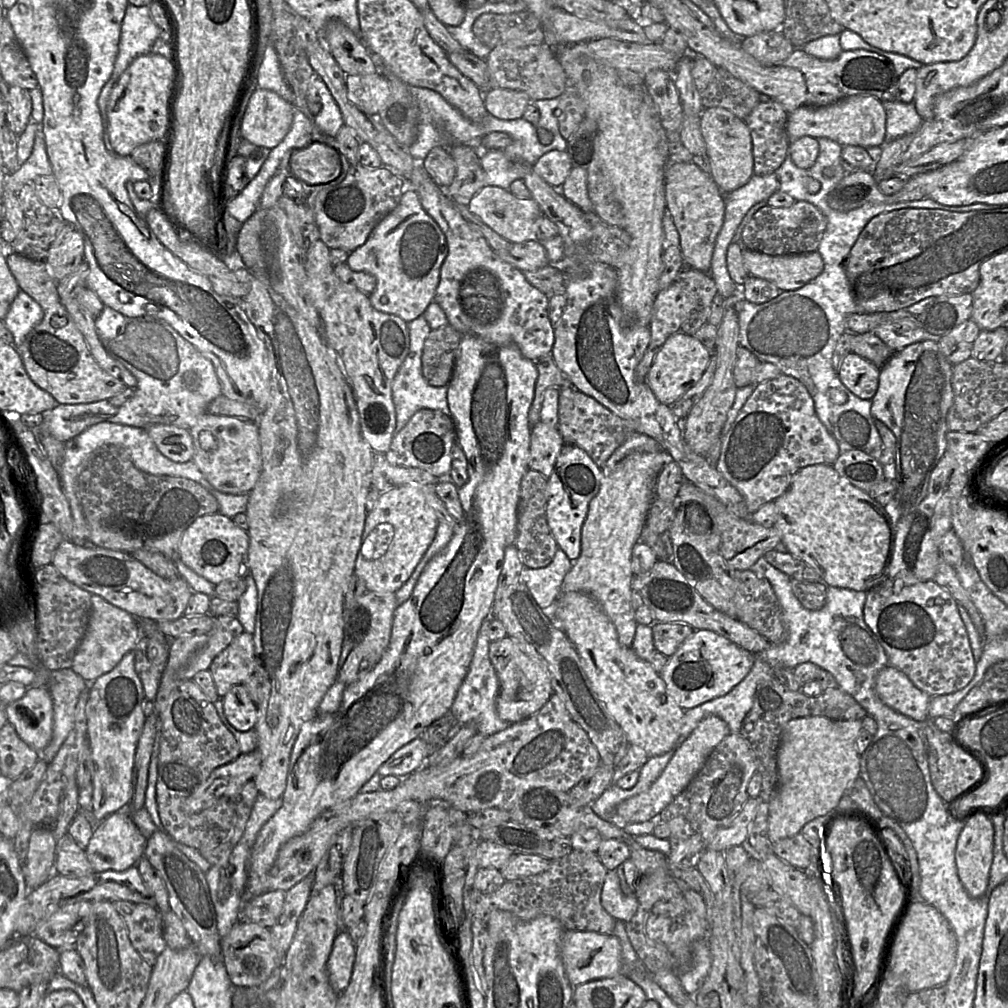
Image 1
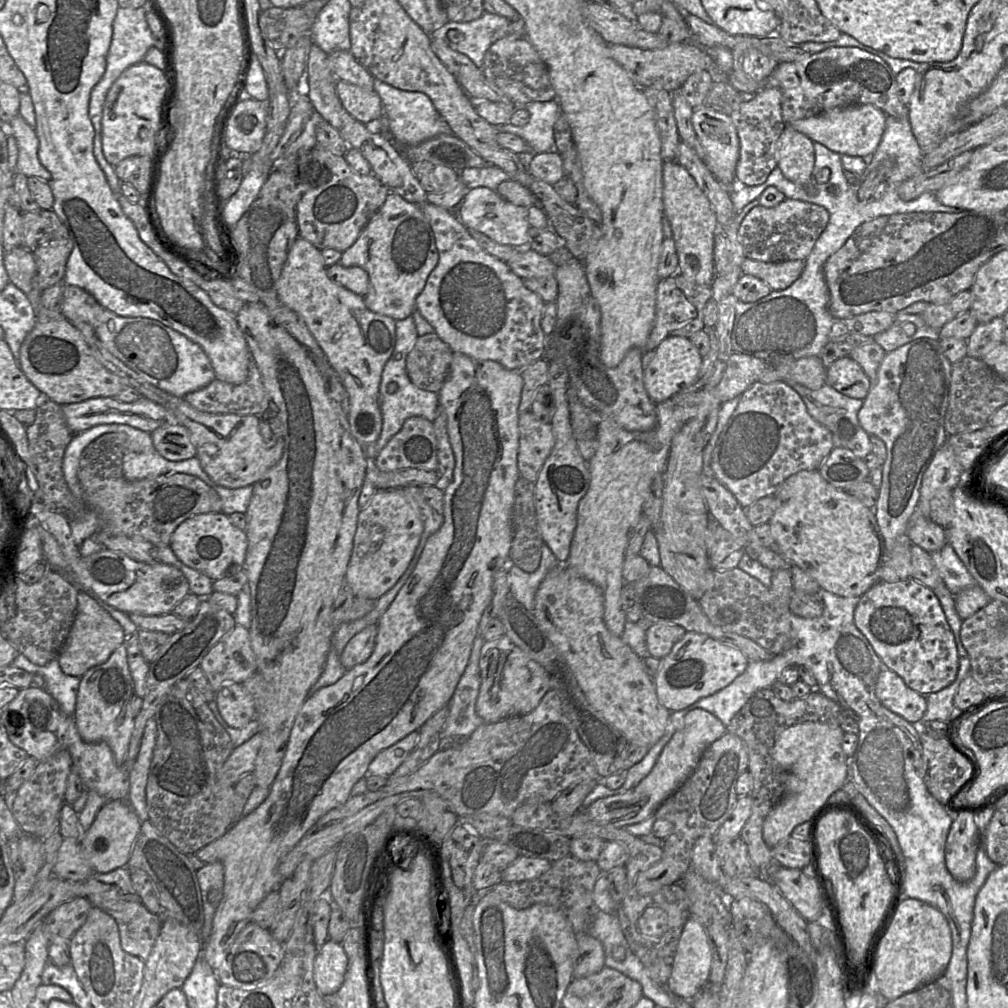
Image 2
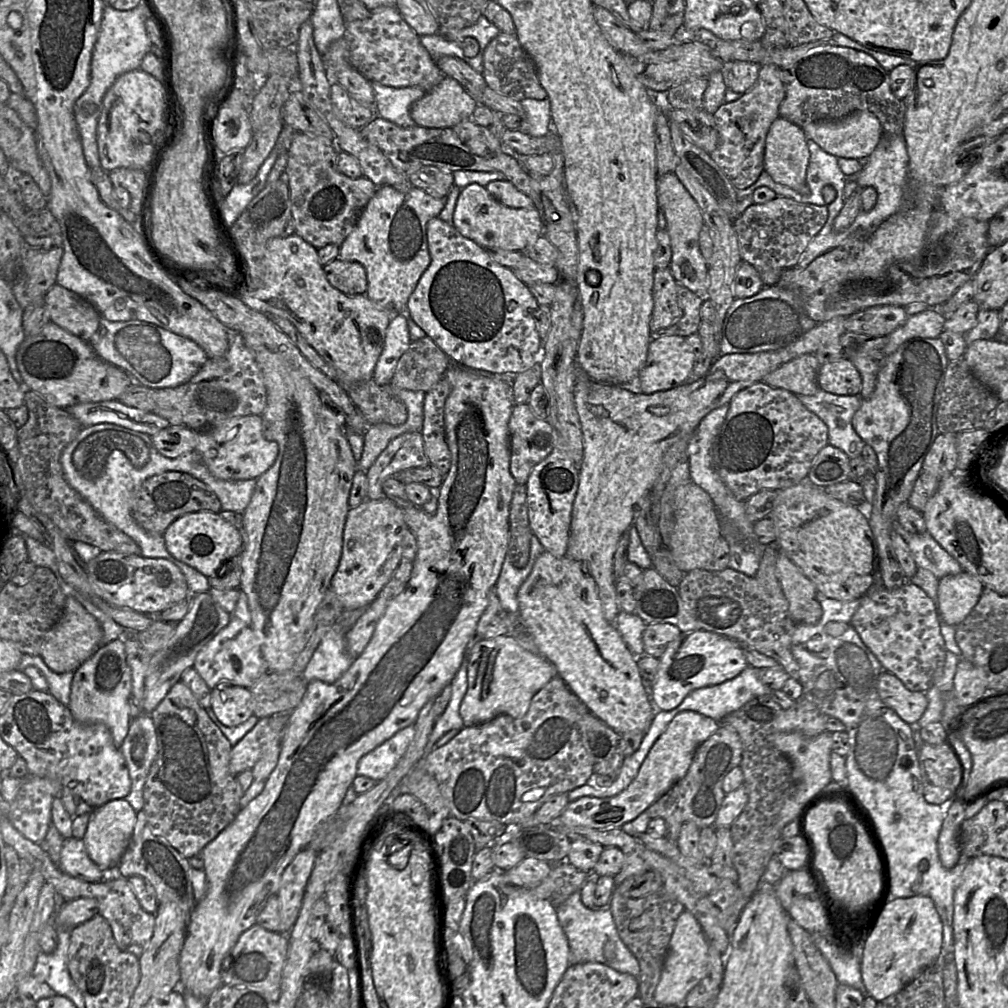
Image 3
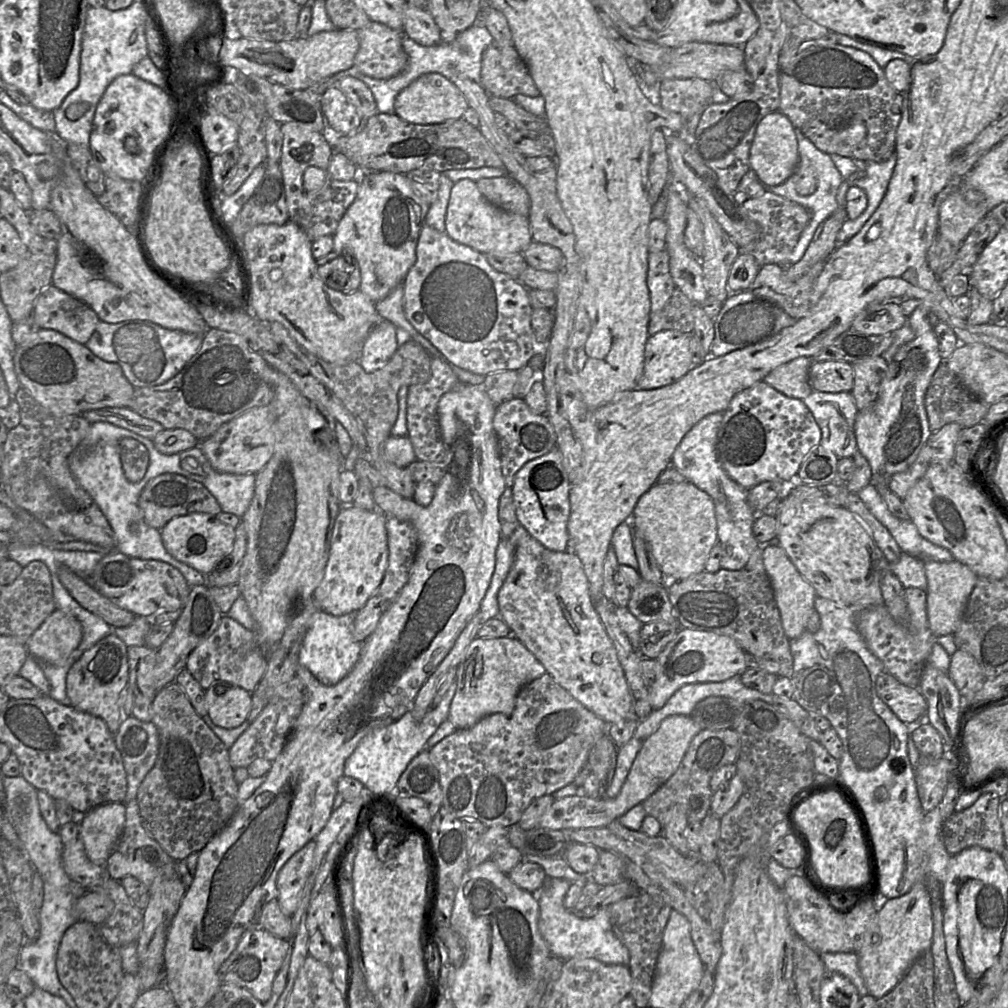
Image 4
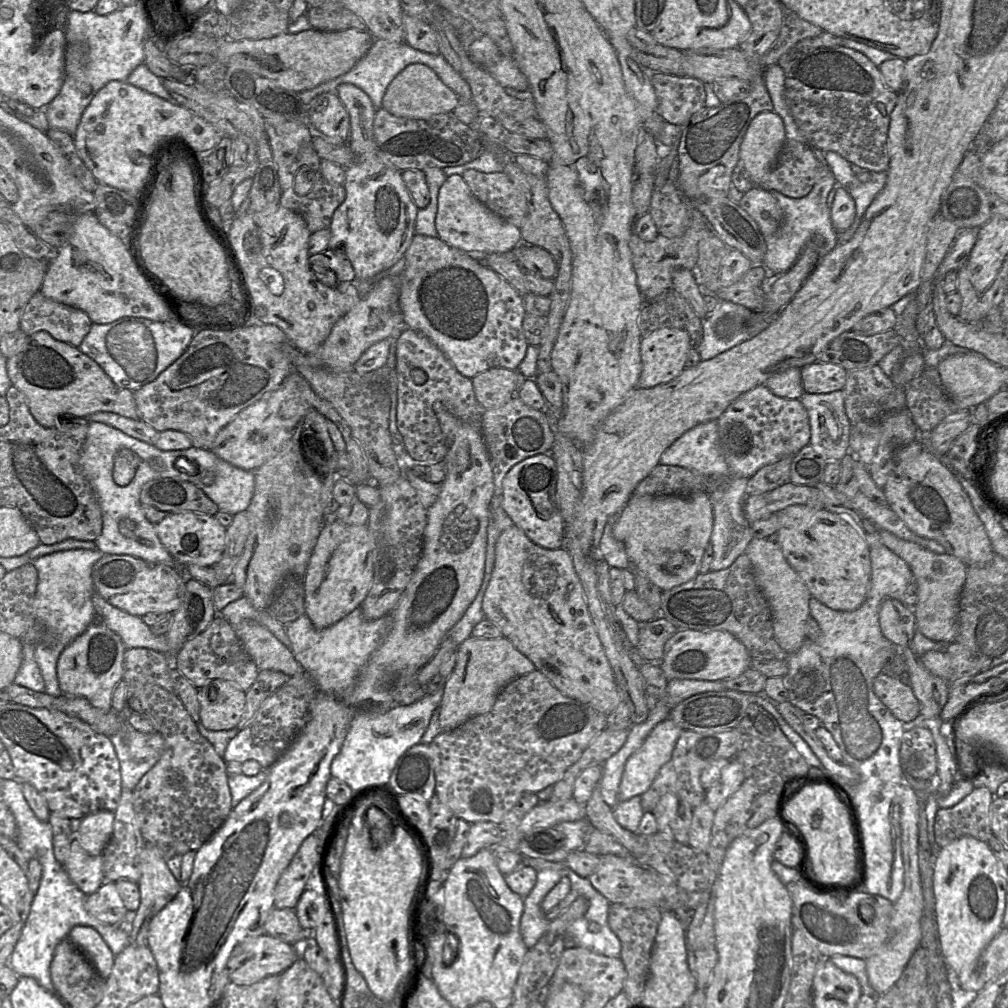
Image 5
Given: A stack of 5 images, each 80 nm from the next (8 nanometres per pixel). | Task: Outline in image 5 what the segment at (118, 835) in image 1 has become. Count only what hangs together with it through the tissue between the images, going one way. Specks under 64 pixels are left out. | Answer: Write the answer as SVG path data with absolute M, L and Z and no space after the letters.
M102 810L88 814L81 819L76 839L90 855L102 855L108 844L114 826L114 811Z

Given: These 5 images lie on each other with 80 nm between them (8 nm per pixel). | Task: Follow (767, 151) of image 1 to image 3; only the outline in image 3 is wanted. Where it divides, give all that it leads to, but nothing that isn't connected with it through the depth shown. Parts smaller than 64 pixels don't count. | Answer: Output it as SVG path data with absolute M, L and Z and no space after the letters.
M761 66L755 86L738 100L722 104L714 113L719 135L717 148L709 154L726 173L736 189L754 184L764 172L764 149L771 124L780 117L779 107L785 97L785 87L779 68Z

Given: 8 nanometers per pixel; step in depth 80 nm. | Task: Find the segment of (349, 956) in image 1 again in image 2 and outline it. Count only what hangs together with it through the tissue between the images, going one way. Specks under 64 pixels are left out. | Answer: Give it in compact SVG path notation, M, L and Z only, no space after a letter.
M327 940L317 951L314 961L314 980L323 996L334 994L345 979L349 958L341 943Z

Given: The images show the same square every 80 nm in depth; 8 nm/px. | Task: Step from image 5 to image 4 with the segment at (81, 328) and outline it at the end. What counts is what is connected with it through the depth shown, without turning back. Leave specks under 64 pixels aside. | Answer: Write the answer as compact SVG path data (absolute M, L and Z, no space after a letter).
M50 285L35 301L31 316L40 329L52 329L85 345L100 319L83 301Z

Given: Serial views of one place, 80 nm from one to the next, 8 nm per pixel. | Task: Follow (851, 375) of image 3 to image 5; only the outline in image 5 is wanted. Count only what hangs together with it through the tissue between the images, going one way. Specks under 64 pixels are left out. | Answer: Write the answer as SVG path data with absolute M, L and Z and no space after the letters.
M813 362L801 368L805 393L825 394L843 390L848 371L833 363Z

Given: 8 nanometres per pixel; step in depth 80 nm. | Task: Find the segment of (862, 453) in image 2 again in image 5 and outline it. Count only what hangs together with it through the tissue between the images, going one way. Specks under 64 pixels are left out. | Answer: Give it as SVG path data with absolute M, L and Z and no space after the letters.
M844 391L805 393L800 401L809 415L809 445L824 459L840 461L850 452L852 429L845 412Z

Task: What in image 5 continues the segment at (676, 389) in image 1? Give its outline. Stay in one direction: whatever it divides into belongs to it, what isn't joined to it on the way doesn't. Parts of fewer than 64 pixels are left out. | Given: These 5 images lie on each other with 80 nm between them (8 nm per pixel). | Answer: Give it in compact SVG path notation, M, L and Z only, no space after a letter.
M660 328L642 337L642 371L639 388L653 388L674 380L685 369L692 344L689 334L678 328Z

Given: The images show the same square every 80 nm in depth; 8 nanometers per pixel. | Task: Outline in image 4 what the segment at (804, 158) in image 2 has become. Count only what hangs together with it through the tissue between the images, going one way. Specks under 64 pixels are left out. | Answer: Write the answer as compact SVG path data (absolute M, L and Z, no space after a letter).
M779 110L766 115L758 124L750 147L749 164L758 180L766 187L786 182L799 162L798 141L795 127Z

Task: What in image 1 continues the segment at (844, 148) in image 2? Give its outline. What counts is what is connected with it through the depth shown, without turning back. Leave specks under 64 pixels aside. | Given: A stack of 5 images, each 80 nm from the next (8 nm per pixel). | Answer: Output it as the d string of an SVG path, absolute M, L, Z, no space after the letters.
M853 95L823 107L802 106L789 114L787 122L789 142L804 136L826 137L841 146L863 148L882 146L886 134L886 111L880 100L870 95Z

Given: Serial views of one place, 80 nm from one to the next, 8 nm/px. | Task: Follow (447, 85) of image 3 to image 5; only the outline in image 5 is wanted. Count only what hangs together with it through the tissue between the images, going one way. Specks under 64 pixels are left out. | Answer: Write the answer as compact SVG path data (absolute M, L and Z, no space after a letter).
M413 63L398 73L388 85L381 108L397 117L429 119L437 114L453 112L460 103L456 93L446 86L430 67Z

